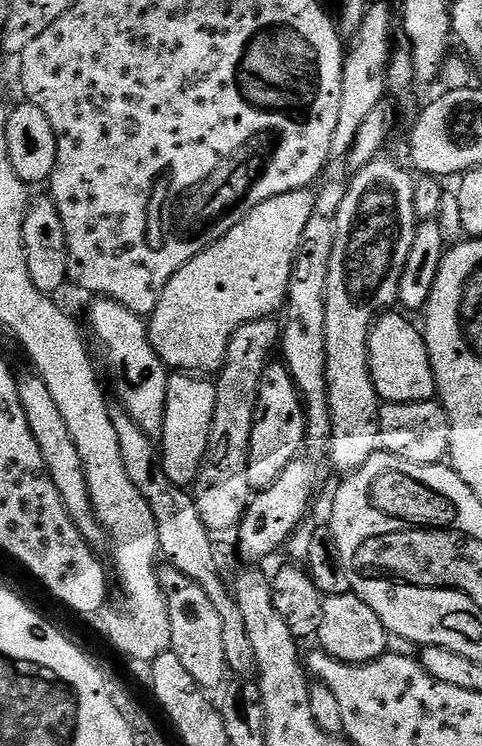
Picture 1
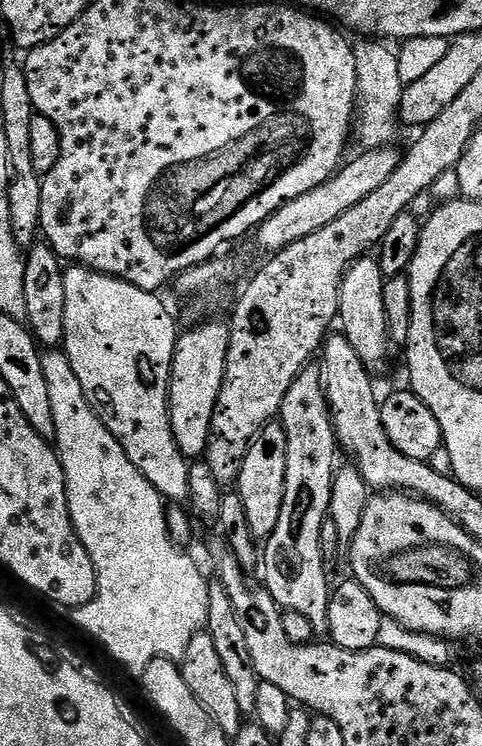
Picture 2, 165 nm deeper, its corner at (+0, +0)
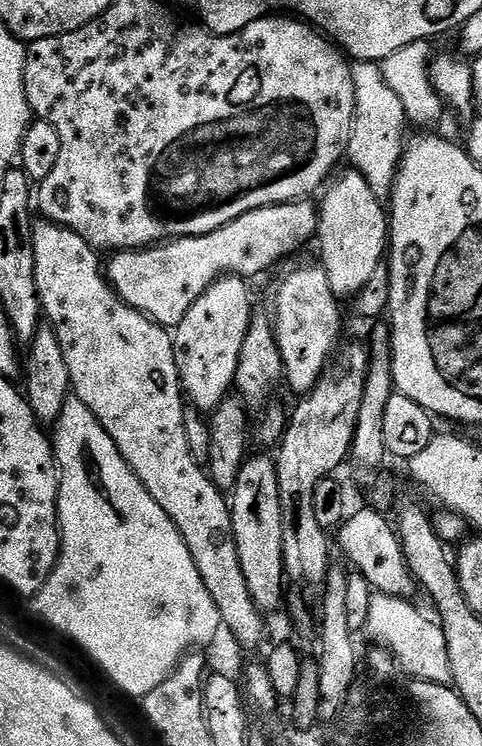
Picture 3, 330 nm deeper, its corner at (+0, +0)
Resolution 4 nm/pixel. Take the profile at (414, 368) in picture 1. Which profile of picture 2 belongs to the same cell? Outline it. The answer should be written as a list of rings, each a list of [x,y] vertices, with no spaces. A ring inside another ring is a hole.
[[[361,258],[354,261],[344,274],[340,287],[340,315],[342,335],[354,346],[358,358],[368,367],[369,372],[376,374],[388,360],[388,327],[386,326],[386,310],[382,310],[382,290],[385,277],[379,263],[372,258]]]

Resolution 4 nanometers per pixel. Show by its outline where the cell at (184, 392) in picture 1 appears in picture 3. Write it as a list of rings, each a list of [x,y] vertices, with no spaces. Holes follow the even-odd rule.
[[[221,276],[190,306],[182,322],[174,329],[172,349],[180,375],[182,395],[195,411],[210,414],[227,399],[236,383],[238,358],[242,342],[246,342],[248,327],[252,325],[254,309],[252,296],[243,279]]]

